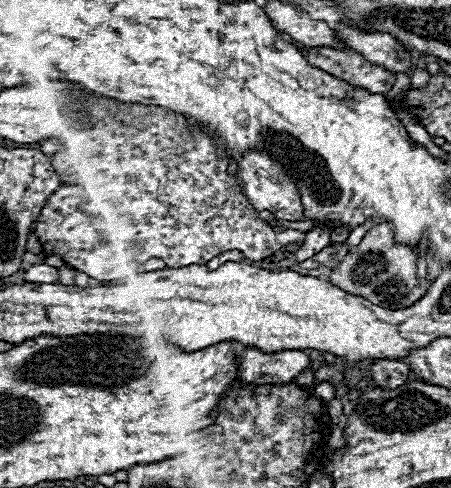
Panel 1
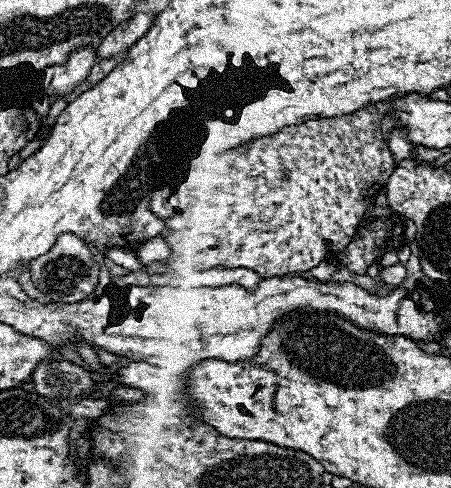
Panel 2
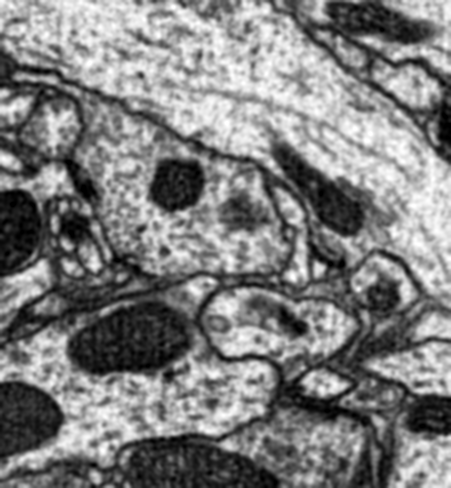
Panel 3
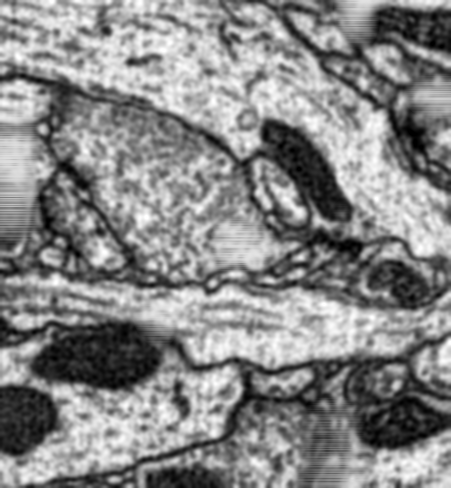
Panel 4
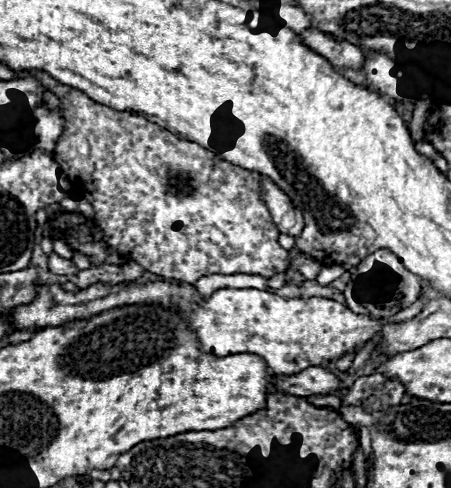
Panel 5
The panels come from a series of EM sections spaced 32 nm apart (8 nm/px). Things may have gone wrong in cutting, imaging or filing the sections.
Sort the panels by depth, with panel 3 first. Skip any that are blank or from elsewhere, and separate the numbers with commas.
3, 5, 2, 4, 1

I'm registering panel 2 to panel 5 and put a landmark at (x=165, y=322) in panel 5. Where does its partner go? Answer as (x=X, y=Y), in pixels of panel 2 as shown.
(x=287, y=324)

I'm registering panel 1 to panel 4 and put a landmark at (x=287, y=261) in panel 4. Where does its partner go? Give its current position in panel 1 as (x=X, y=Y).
(x=282, y=250)

